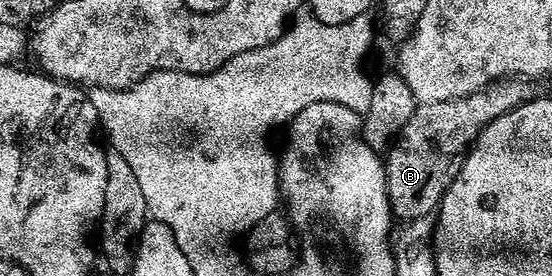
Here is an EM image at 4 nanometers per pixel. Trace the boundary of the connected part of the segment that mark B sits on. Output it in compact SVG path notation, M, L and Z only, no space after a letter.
M503 78L494 81L487 88L481 88L479 92L468 94L464 98L418 104L412 118L408 118L408 122L404 122L404 126L394 137L384 156L386 193L390 199L391 213L397 219L399 216L402 222L409 222L421 216L430 216L442 201L447 186L454 181L456 158L461 157L473 145L474 139L482 133L484 126L488 126L488 122L492 122L500 114L512 110L526 100L535 99L534 84L535 81L530 78Z

